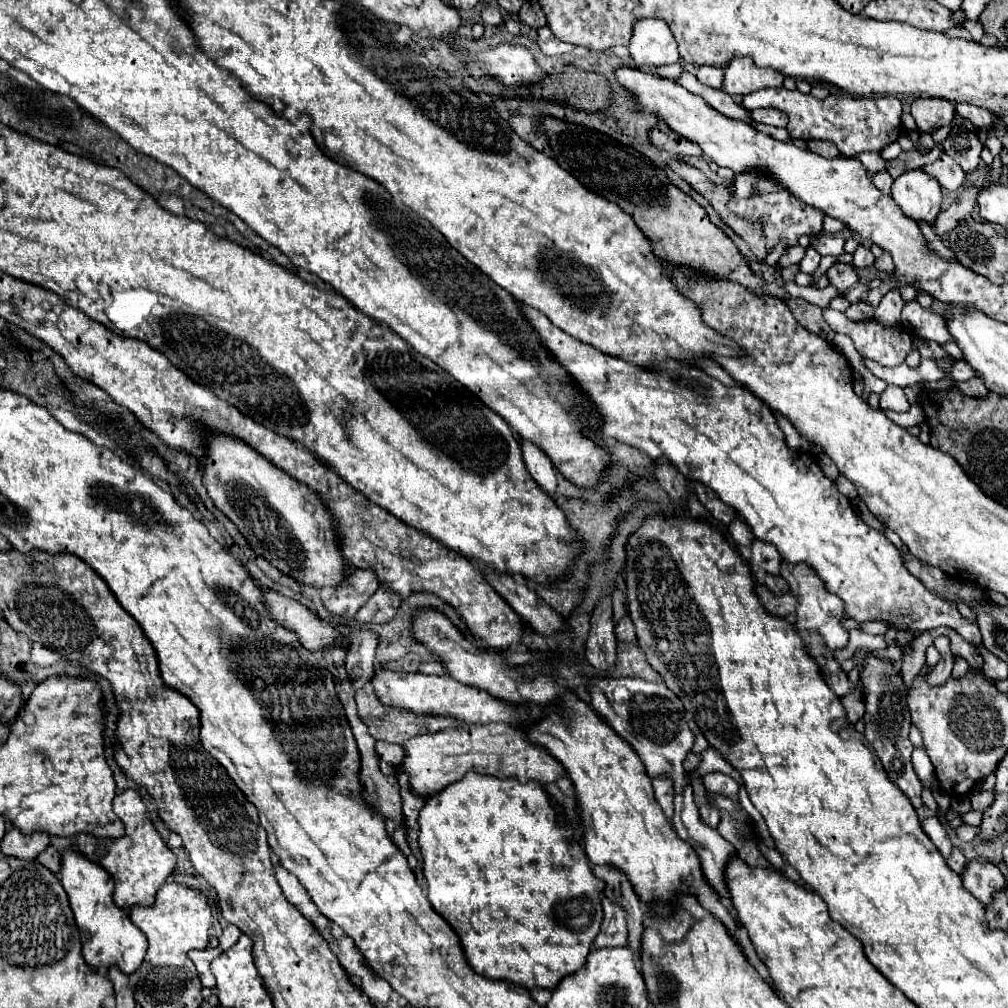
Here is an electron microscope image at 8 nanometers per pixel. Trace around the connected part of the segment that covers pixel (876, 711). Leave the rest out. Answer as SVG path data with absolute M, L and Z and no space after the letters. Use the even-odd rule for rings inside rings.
M870 655L868 665L862 669L860 681L862 681L862 687L866 691L866 697L864 697L864 701L866 701L864 737L868 739L870 747L878 755L878 759L882 761L888 779L892 779L892 783L910 799L914 809L920 815L924 815L926 809L924 809L922 799L920 799L922 787L920 787L920 781L916 779L916 773L914 773L912 763L910 763L912 743L908 741L908 731L910 731L910 719L908 719L908 707L906 707L908 691L904 687L900 671L892 663L878 661L874 655ZM864 675L866 675L866 679L864 679Z

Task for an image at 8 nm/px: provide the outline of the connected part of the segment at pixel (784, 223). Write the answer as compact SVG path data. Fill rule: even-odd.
M736 175L732 187L732 203L728 203L728 209L746 219L764 223L764 231L768 235L768 251L772 251L772 247L780 239L786 239L788 247L792 247L798 243L800 235L818 235L822 231L822 211L816 211L814 207L808 207L798 199L792 199L788 191L780 191L780 187L764 183L764 179L752 179L752 175Z

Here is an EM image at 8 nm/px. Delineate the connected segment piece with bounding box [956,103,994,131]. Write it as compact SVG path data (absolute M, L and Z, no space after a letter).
M956 103L956 111L958 111L962 117L966 117L968 121L972 121L980 131L990 129L990 125L994 123L990 111L982 109L982 107L976 107L976 105L970 105L970 103Z

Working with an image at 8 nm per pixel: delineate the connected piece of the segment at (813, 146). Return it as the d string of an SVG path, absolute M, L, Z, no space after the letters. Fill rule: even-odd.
M810 139L806 145L808 145L808 149L810 149L812 153L818 153L818 155L822 155L822 157L826 157L826 159L834 159L834 157L840 155L838 147L836 147L834 143L830 143L830 141L816 141L816 139Z

